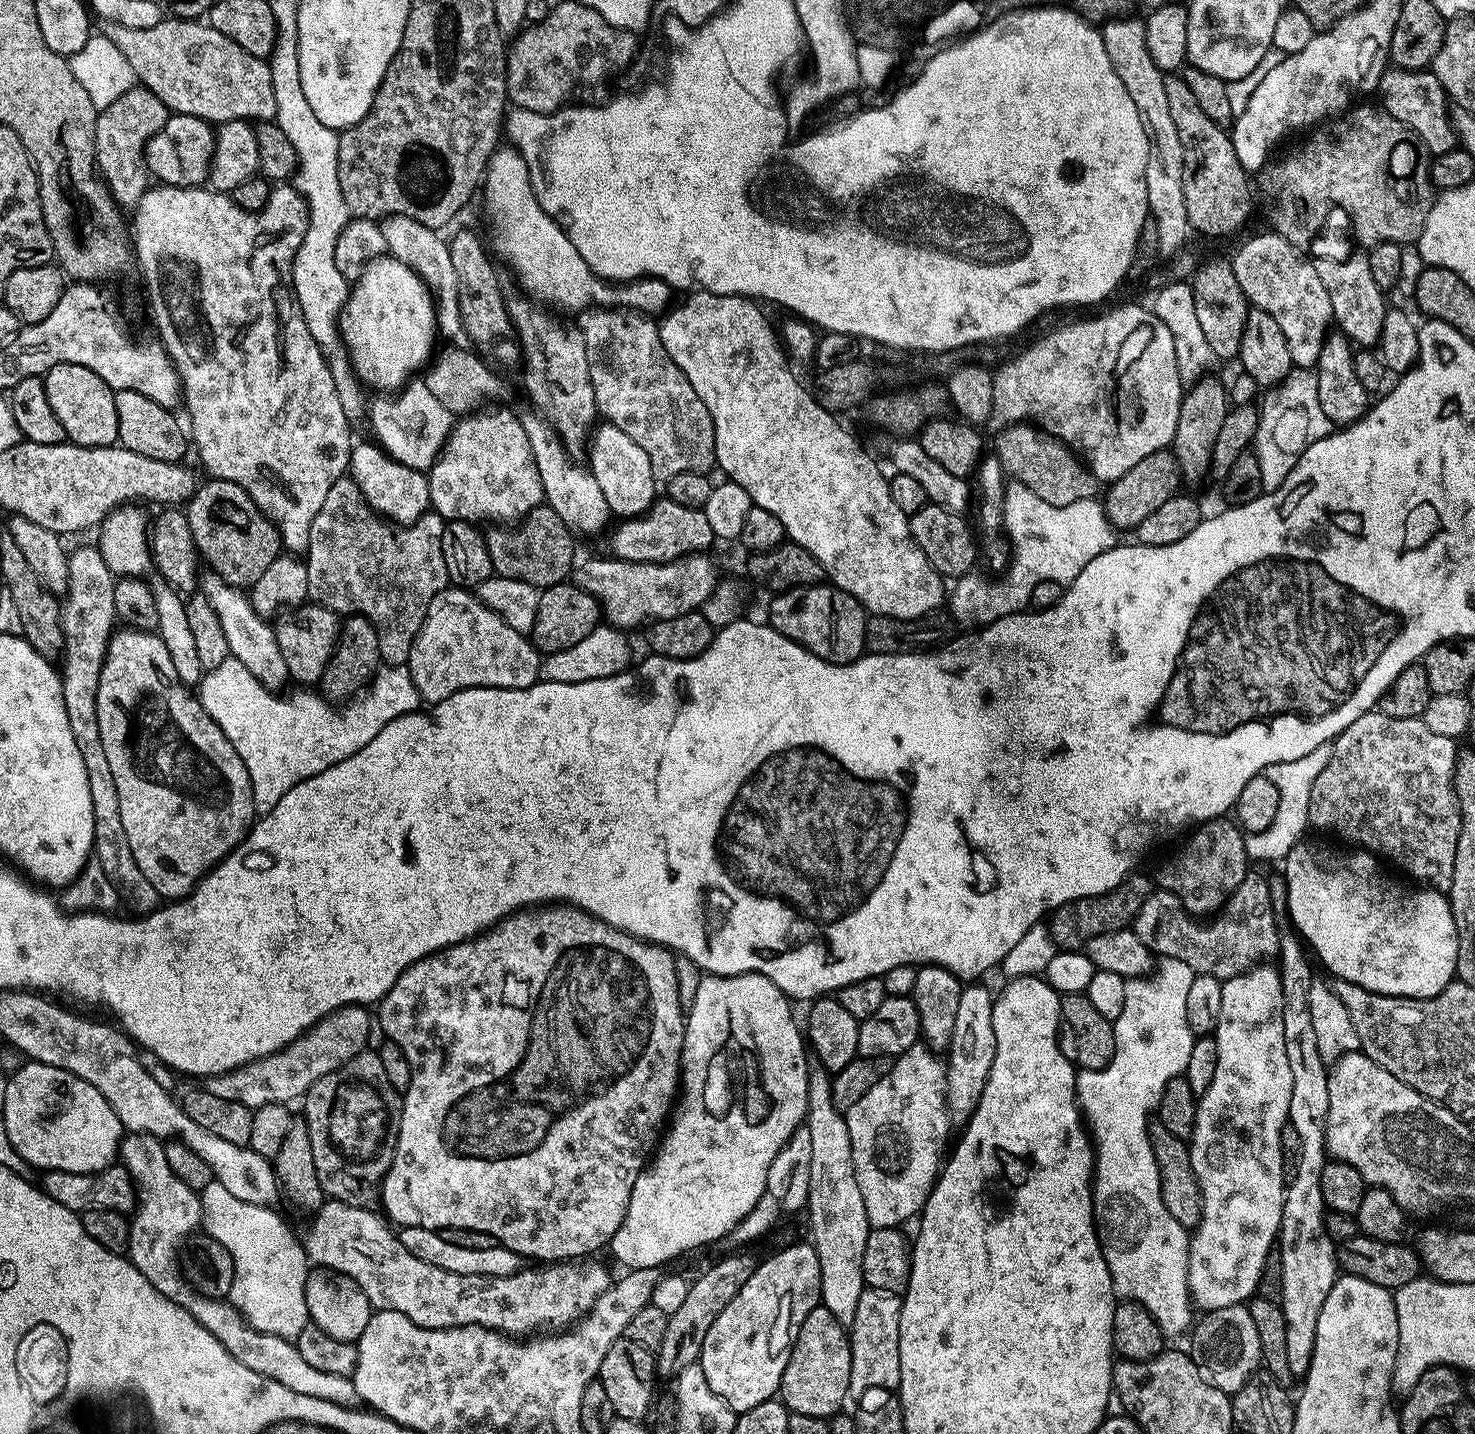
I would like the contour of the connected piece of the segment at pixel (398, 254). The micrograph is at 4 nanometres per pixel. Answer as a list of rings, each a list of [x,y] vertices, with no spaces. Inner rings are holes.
[[[418,223],[416,234],[402,234],[394,238],[394,244],[387,250],[391,259],[398,260],[420,276],[421,283],[428,286],[435,298],[437,333],[448,340],[453,347],[467,349],[471,340],[464,330],[461,317],[460,299],[458,299],[458,274],[451,261],[448,243],[435,229]]]

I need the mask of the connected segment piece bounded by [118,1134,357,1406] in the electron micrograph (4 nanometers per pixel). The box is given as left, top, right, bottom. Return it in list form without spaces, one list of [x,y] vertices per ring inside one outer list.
[[[143,1134],[125,1135],[120,1142],[118,1160],[135,1184],[136,1193],[135,1211],[128,1225],[127,1259],[167,1300],[185,1308],[206,1330],[210,1330],[210,1334],[214,1334],[214,1338],[218,1338],[218,1342],[222,1342],[226,1351],[242,1362],[242,1366],[262,1377],[283,1382],[298,1394],[351,1405],[357,1395],[349,1377],[314,1370],[314,1366],[309,1366],[302,1354],[298,1354],[293,1341],[256,1332],[230,1303],[203,1296],[185,1280],[180,1259],[182,1249],[189,1243],[188,1235],[201,1227],[200,1197],[174,1174],[165,1145],[160,1144],[163,1143],[157,1137]]]

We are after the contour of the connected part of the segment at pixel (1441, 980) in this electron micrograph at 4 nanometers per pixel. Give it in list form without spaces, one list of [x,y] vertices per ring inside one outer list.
[[[1301,842],[1293,846],[1290,854],[1282,861],[1282,875],[1284,884],[1288,887],[1288,910],[1287,919],[1292,919],[1295,931],[1302,937],[1303,943],[1309,949],[1316,951],[1316,956],[1333,972],[1336,980],[1354,982],[1354,986],[1362,986],[1369,992],[1377,992],[1384,996],[1416,997],[1428,999],[1437,995],[1446,985],[1451,983],[1456,976],[1456,963],[1458,962],[1458,934],[1454,926],[1454,914],[1452,905],[1449,904],[1447,895],[1443,891],[1416,886],[1416,889],[1403,888],[1396,880],[1391,880],[1380,869],[1381,861],[1373,853],[1363,850],[1348,850],[1352,852],[1335,852],[1332,848],[1315,848],[1309,842]]]

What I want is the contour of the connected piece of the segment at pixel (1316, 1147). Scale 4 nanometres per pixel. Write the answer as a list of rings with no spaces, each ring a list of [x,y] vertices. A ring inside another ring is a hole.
[[[1289,930],[1288,933],[1285,931],[1281,935],[1278,971],[1282,982],[1282,990],[1284,991],[1282,1022],[1284,1023],[1284,1033],[1286,1034],[1286,1058],[1290,1058],[1290,1078],[1292,1079],[1288,1123],[1292,1124],[1295,1130],[1298,1130],[1301,1146],[1298,1158],[1298,1174],[1295,1175],[1294,1182],[1287,1184],[1284,1189],[1278,1252],[1280,1248],[1280,1308],[1285,1312],[1282,1339],[1286,1342],[1289,1373],[1296,1378],[1303,1377],[1308,1370],[1308,1359],[1312,1357],[1312,1347],[1316,1337],[1315,1316],[1322,1310],[1322,1302],[1326,1302],[1326,1294],[1330,1294],[1330,1290],[1338,1278],[1338,1244],[1327,1233],[1325,1224],[1326,1209],[1322,1198],[1322,1170],[1326,1163],[1324,1130],[1327,1122],[1327,1110],[1330,1106],[1330,1096],[1328,1094],[1329,1069],[1318,1054],[1318,1046],[1314,1038],[1314,1022],[1310,1018],[1310,986],[1314,979],[1314,973],[1308,966],[1308,960],[1304,957],[1304,952],[1306,953],[1305,945],[1295,931]]]

